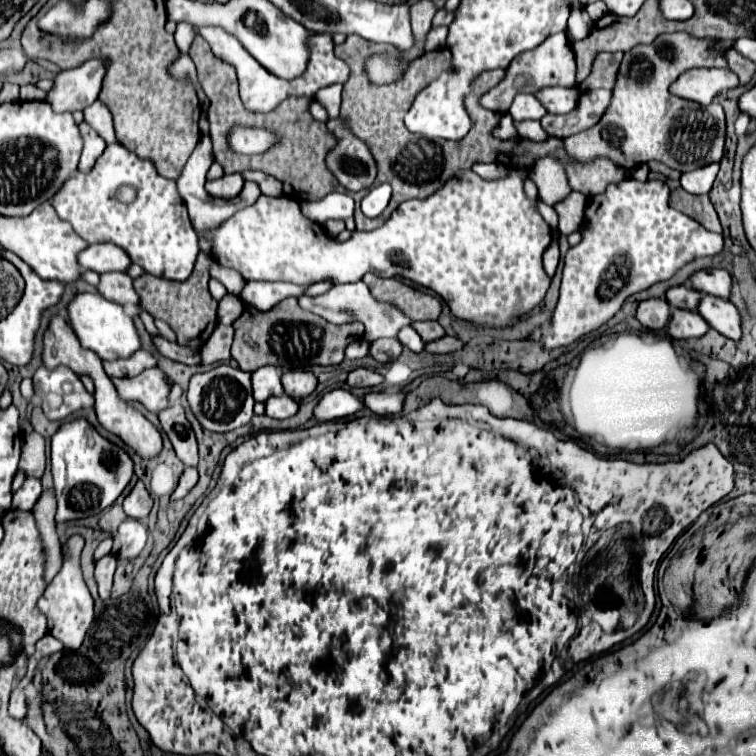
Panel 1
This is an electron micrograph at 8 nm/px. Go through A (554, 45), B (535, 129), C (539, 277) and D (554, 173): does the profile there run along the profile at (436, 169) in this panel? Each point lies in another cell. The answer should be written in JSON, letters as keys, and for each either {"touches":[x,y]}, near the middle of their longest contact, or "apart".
{"A":{"touches":[488,91]},"B":{"touches":[543,142]},"C":{"touches":[413,198]},"D":{"touches":[545,156]}}

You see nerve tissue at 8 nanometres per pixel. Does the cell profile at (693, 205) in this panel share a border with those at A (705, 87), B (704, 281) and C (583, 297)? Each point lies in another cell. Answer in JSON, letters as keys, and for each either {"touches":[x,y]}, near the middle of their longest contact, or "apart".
{"A":"apart","B":"apart","C":{"touches":[690,217]}}

